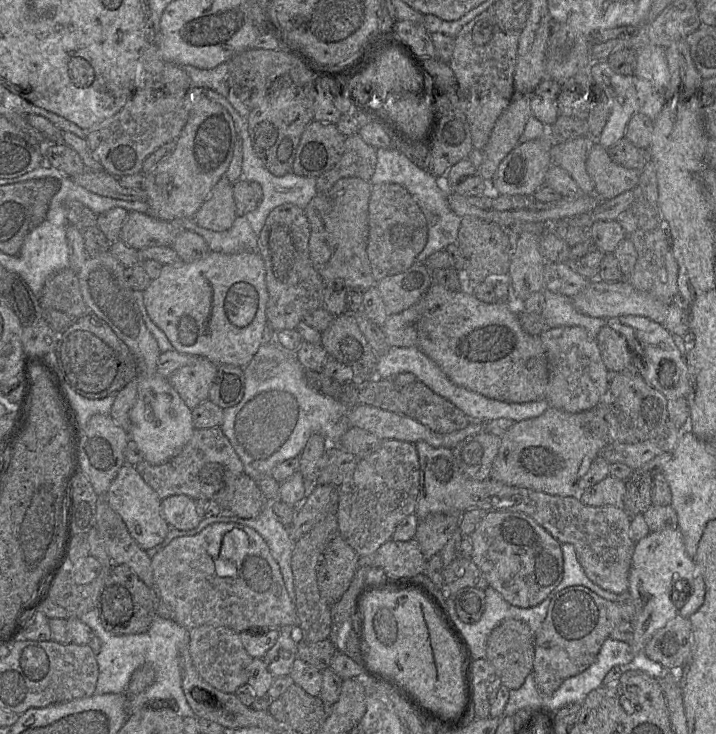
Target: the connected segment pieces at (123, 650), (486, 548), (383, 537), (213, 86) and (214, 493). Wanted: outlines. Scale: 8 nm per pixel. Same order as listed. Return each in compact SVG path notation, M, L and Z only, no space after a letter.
M96 607L80 616L79 619L89 626L94 636L101 641L100 652L96 655L98 678L94 694L125 693L133 672L143 665L151 665L156 673L155 681L138 695L128 699L126 702L127 718L129 714L135 713L147 703L157 703L153 700L171 700L169 707L179 716L183 718L194 716L186 700L181 679L181 656L183 649L188 648L190 640L188 629L181 627L173 620L156 616L145 633L114 635L102 626Z
M486 511L469 537L473 545L471 560L482 571L488 586L514 606L538 605L562 580L562 544L523 512Z
M387 439L373 453L360 458L351 475L337 487L338 534L362 561L392 538L396 526L415 513L419 496L420 464L413 443Z
M222 63L213 69L199 69L190 65L181 67L189 76L195 93L206 89L213 90L226 98L240 116L247 118L250 109L241 102L228 84L230 68L228 63Z
M220 427L194 429L182 451L168 462L152 465L143 459L135 465L135 469L160 500L173 495L186 495L193 500L213 500L222 511L229 511L235 481L244 472L239 456Z

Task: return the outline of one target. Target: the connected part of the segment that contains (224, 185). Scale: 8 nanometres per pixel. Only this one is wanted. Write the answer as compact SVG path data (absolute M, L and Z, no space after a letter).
M223 176L193 216L196 224L214 232L228 230L236 219L233 184Z

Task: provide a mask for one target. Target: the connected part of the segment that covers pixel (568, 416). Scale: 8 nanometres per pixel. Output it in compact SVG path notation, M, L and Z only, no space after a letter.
M606 399L605 401L606 404L599 404L593 409L581 412L566 412L551 406L538 417L514 422L505 432L501 434L501 444L492 464L490 478L507 485L529 488L551 495L576 496L576 493L578 493L578 484L580 479L589 470L591 463L598 456L599 451L609 442L607 439L606 408L611 406L612 402L610 399Z

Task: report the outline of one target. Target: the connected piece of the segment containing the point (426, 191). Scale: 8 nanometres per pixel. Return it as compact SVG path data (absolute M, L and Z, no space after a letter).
M395 147L376 149L377 163L374 174L370 179L371 185L382 183L394 183L404 187L416 201L424 214L427 227L427 243L416 258L416 263L424 263L433 253L445 250L445 248L456 243L461 225L462 217L454 213L448 203L448 190L442 179L432 175L428 170L415 165L401 150Z

